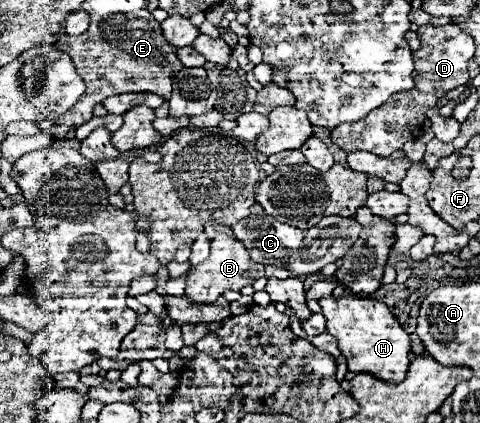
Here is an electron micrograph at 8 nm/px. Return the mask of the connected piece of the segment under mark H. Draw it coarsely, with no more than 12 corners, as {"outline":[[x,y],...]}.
{"outline":[[321,298],[349,372],[399,382],[409,336],[383,302]]}

